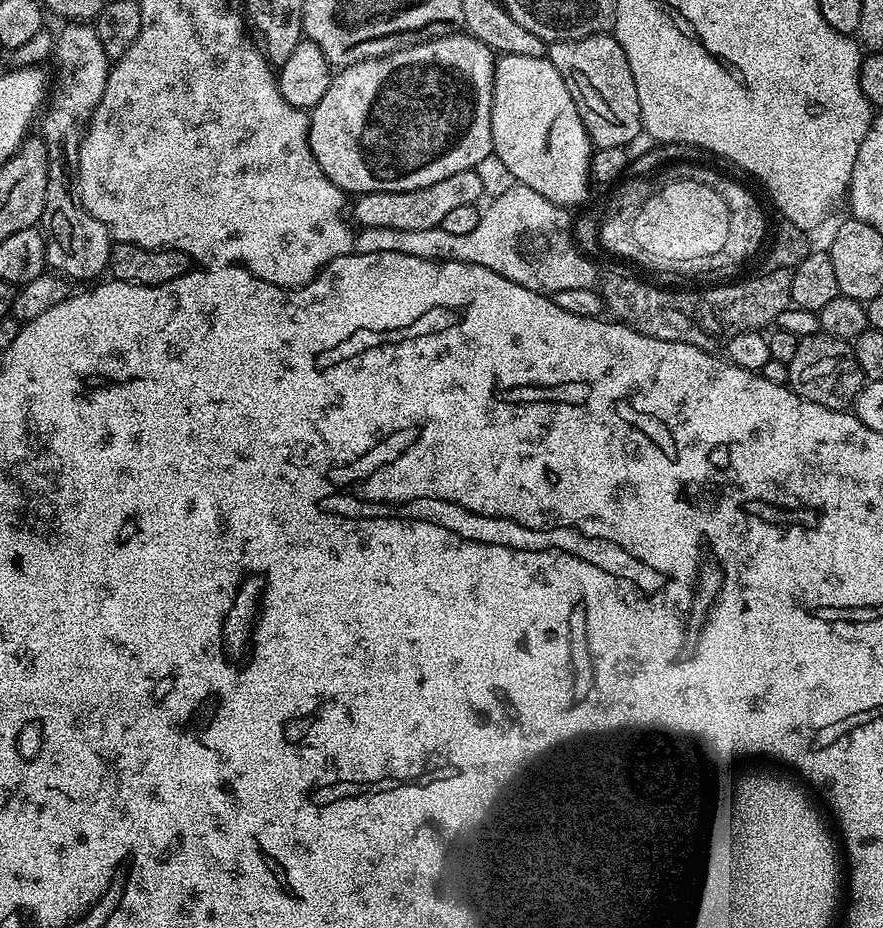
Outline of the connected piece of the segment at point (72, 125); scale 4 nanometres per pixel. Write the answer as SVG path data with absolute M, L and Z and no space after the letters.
M68 22L63 27L54 36L54 57L56 56L56 64L60 69L56 76L54 72L48 113L46 108L42 116L42 139L48 145L48 159L52 162L68 160L71 156L73 159L79 153L84 132L92 121L98 102L102 102L110 71L108 55L102 50L102 42L91 23Z

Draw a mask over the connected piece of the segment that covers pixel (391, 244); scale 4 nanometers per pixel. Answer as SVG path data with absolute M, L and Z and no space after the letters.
M517 183L488 205L490 205L488 209L485 207L481 211L478 227L471 234L446 234L446 230L439 227L430 230L363 228L355 233L354 251L358 254L410 254L414 258L453 260L486 266L502 274L502 278L510 278L510 282L526 286L526 290L545 294L555 294L558 290L582 290L597 283L595 266L576 246L574 220L571 215L568 217L569 209L565 205L550 202L550 198L542 198L538 190L530 190L530 186Z

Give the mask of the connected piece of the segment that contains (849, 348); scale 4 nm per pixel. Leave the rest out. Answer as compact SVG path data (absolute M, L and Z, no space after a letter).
M817 334L805 336L798 342L798 351L787 364L789 370L788 387L801 400L809 400L818 406L837 410L851 409L856 395L866 383L863 370L858 366L856 349L847 340Z

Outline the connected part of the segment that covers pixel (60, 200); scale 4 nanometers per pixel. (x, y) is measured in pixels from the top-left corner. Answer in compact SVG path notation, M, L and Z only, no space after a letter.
M56 178L48 181L48 201L44 207L46 216L46 239L48 242L48 263L47 267L53 273L73 280L88 280L84 282L92 282L97 278L103 277L108 272L108 259L112 253L112 245L114 243L112 235L106 230L106 226L102 226L102 222L98 222L98 218L94 218L83 208L75 199L68 197L68 192L64 189L64 184Z

